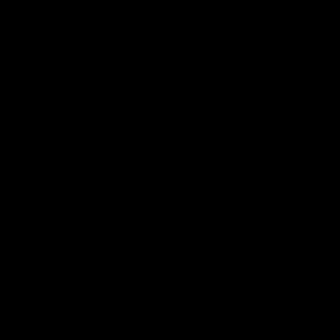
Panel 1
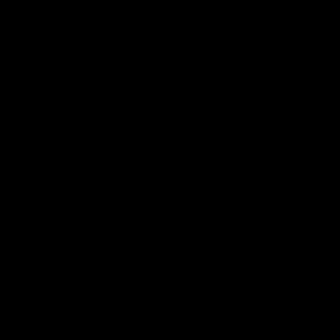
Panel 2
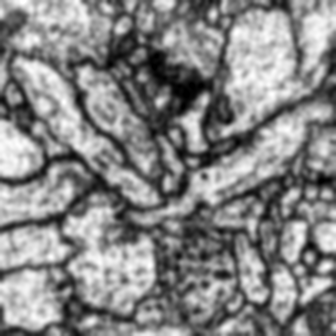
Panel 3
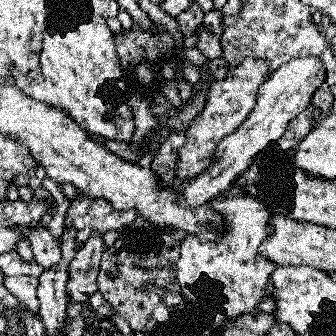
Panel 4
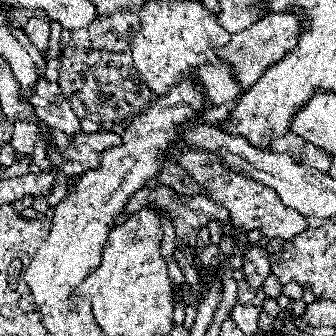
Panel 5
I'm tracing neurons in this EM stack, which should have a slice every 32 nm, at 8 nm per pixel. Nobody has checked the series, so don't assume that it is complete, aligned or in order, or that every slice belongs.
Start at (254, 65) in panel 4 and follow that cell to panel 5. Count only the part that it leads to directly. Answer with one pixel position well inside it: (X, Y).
(251, 205)

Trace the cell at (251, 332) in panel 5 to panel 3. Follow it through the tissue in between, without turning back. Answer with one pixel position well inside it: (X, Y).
(163, 3)

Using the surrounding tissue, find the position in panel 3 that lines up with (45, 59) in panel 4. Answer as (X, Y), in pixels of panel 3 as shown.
(290, 59)

